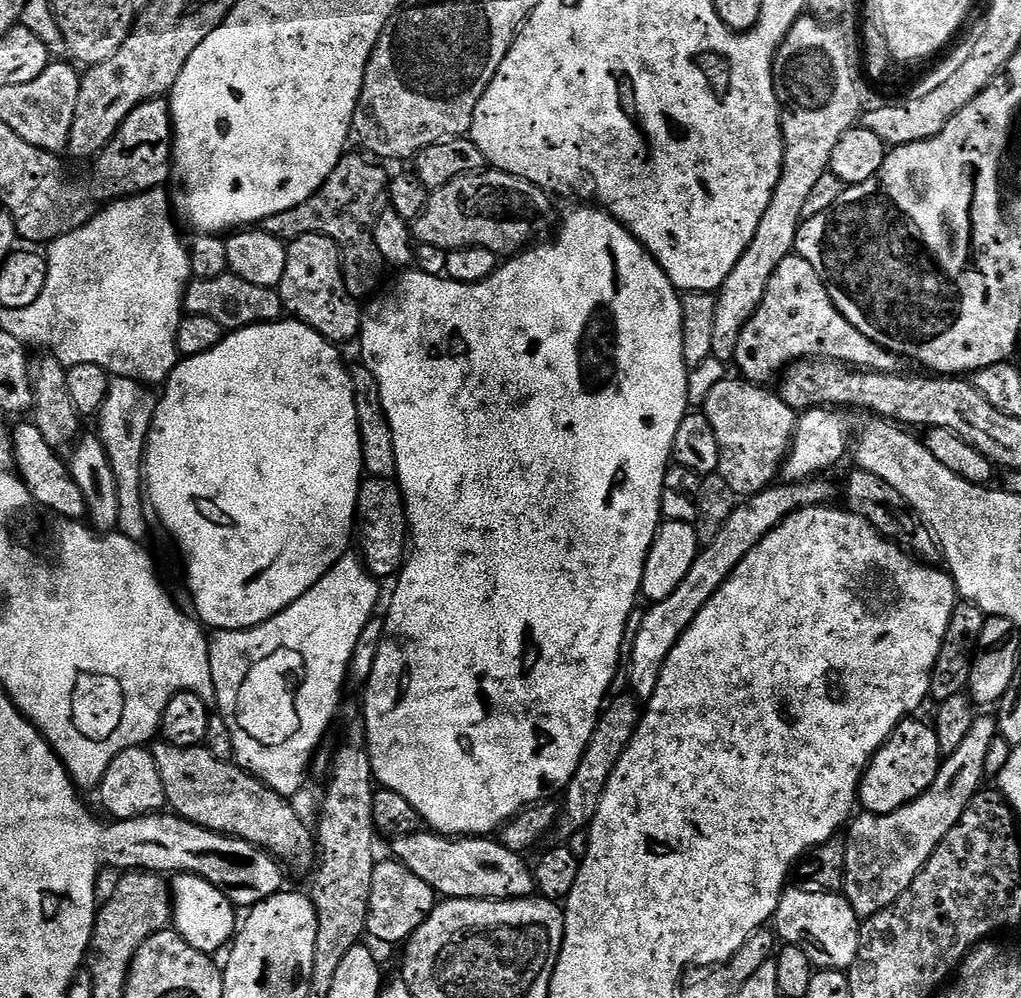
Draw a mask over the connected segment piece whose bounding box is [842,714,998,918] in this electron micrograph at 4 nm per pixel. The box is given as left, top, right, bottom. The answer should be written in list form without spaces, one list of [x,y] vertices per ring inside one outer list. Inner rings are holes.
[[[977,715],[974,726],[966,733],[966,738],[954,750],[954,754],[943,757],[938,774],[934,782],[916,800],[911,800],[906,806],[894,810],[890,814],[874,814],[873,812],[861,811],[847,825],[846,839],[844,840],[844,886],[842,895],[848,900],[850,906],[860,918],[867,918],[878,914],[886,906],[893,904],[904,893],[906,886],[914,882],[914,878],[926,866],[930,854],[950,834],[950,830],[962,818],[962,810],[974,798],[974,794],[981,791],[983,780],[986,780],[986,754],[990,750],[990,742],[998,734],[996,720],[992,716]]]

